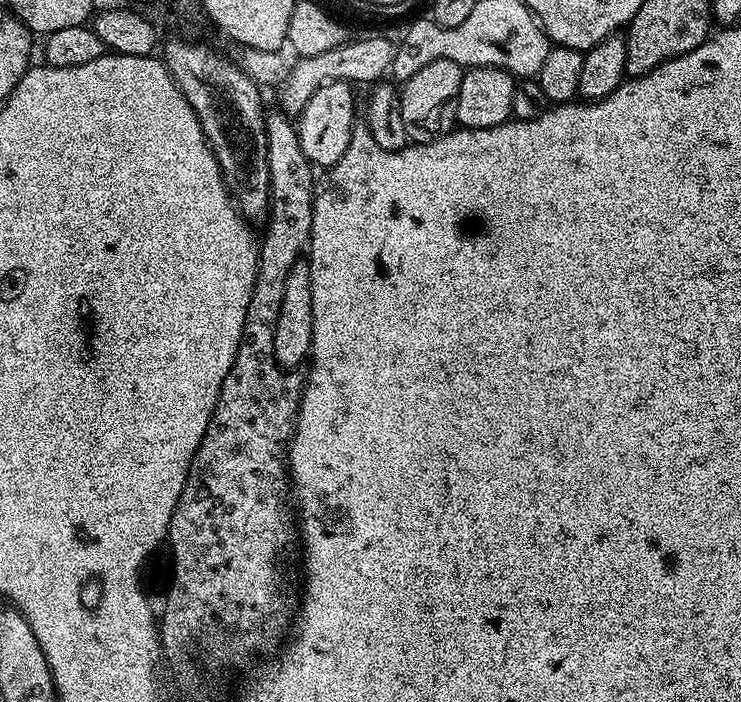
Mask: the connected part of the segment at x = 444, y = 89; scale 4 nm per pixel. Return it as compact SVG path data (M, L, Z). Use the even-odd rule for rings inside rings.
M435 60L427 66L422 66L418 74L403 81L400 88L400 113L402 114L402 126L411 143L425 144L453 131L456 124L458 90L462 90L464 73L465 69L454 62Z

